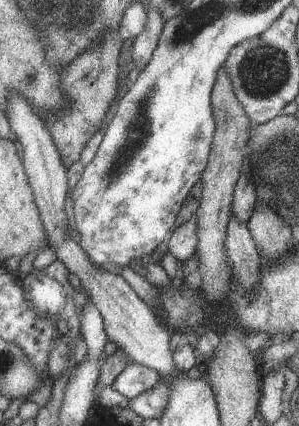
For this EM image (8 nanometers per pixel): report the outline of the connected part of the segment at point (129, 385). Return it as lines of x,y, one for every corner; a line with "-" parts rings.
132,363
127,365
125,370
117,376
112,388
131,399
150,390
160,381
161,378
155,370
146,368
138,363

